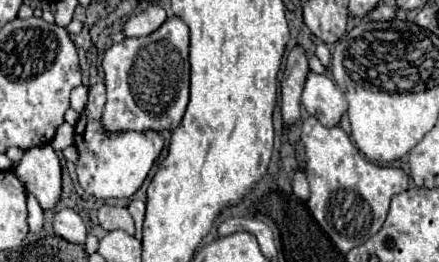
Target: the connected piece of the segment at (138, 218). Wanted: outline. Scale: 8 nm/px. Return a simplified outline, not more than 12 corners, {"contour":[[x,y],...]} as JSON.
{"contour":[[132,200],[128,210],[136,222],[136,236],[142,238],[146,204]]}

